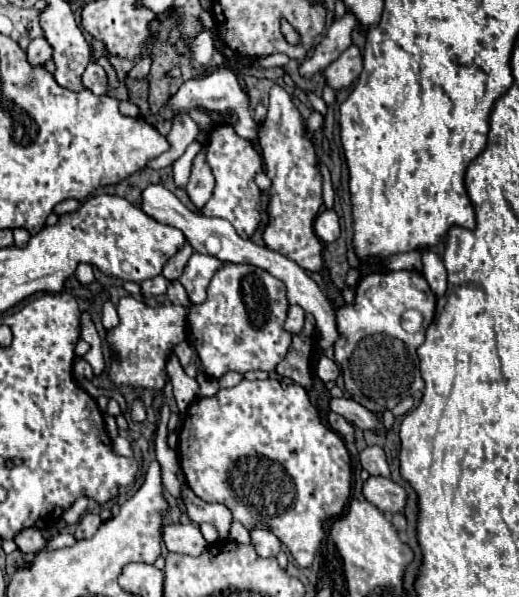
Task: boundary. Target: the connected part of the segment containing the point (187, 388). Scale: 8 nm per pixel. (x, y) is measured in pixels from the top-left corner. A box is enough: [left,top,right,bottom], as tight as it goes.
[166,355,198,417]

